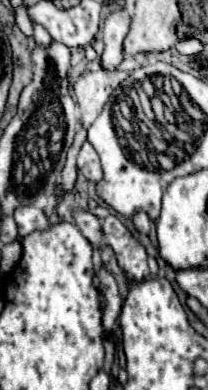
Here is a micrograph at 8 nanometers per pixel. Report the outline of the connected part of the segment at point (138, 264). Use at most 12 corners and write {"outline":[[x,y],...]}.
{"outline":[[117,216],[103,220],[103,236],[127,278],[149,276],[145,248]]}

